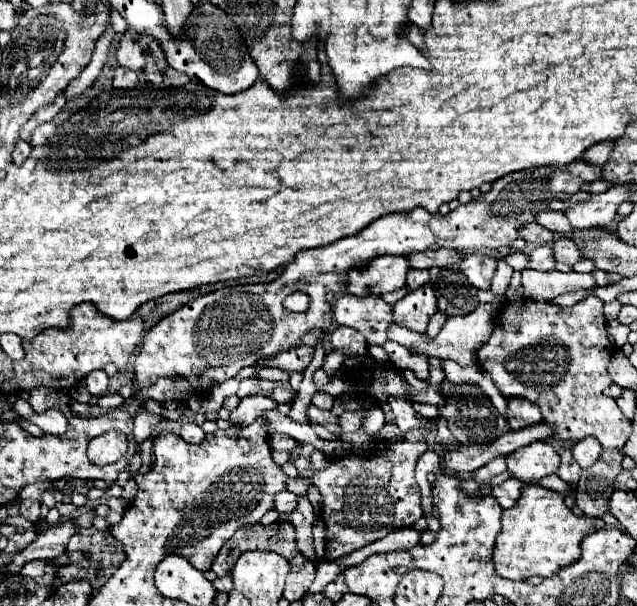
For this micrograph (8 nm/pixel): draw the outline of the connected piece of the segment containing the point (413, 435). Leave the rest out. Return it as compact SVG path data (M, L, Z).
M406 432L404 440L388 446L380 454L358 458L348 454L336 458L326 470L314 472L312 482L322 494L322 520L326 524L326 560L336 560L374 540L384 538L392 530L412 526L424 516L420 506L420 488L414 480L414 466L428 444L420 432Z

